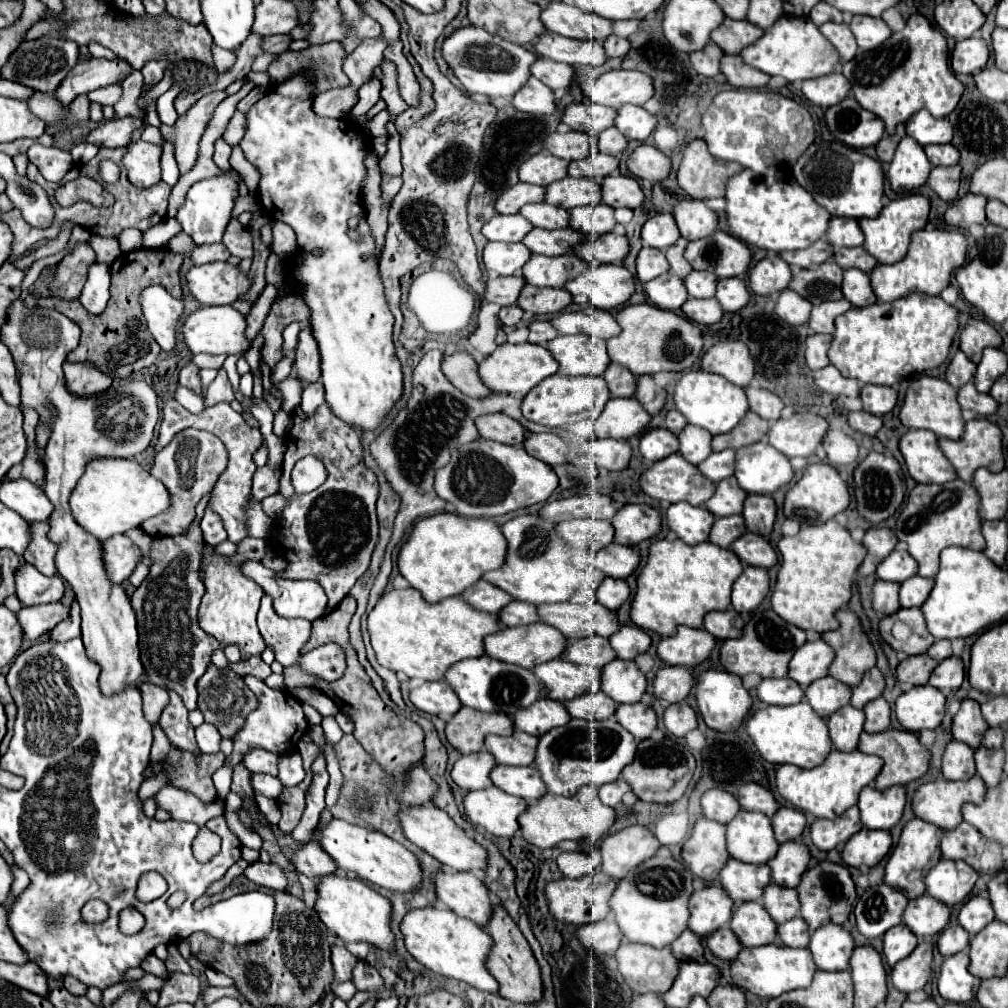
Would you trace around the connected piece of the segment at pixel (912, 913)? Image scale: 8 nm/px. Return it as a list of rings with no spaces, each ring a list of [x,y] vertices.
[[[921,895],[907,903],[907,909],[903,913],[903,923],[917,937],[935,935],[935,933],[941,933],[943,927],[947,925],[949,913],[951,911],[945,903],[939,903],[937,899],[931,899],[929,895]]]

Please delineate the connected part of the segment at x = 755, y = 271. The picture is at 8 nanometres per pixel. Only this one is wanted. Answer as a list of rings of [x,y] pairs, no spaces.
[[[779,255],[761,259],[749,273],[749,287],[757,295],[769,295],[781,291],[789,285],[789,281],[791,281],[791,269],[783,259],[779,259]]]

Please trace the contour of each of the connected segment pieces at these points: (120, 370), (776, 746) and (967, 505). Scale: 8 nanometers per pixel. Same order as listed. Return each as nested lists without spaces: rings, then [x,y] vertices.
[[[137,249],[131,253],[121,253],[119,259],[111,263],[111,299],[107,303],[107,309],[101,315],[87,313],[78,300],[57,301],[51,297],[41,297],[37,301],[37,307],[41,309],[55,309],[63,315],[67,315],[71,321],[75,321],[81,327],[81,343],[77,349],[67,353],[67,361],[71,363],[91,363],[101,373],[113,377],[113,379],[129,379],[135,377],[145,367],[151,367],[161,347],[155,343],[155,339],[147,333],[147,327],[143,323],[137,295],[147,285],[163,285],[173,297],[181,297],[179,287],[179,267],[183,263],[181,255],[173,255],[167,249]]]
[[[801,701],[797,705],[787,705],[787,707],[769,705],[757,709],[747,719],[745,729],[753,745],[757,747],[759,755],[773,765],[791,763],[801,769],[813,769],[821,765],[831,751],[831,739],[827,739],[827,723],[825,719],[819,719],[811,711],[811,705],[807,705],[807,701]]]
[[[953,479],[945,485],[915,485],[907,497],[907,503],[903,507],[903,511],[897,517],[897,525],[893,529],[893,533],[897,535],[899,541],[907,543],[907,551],[911,557],[915,557],[915,561],[919,563],[919,575],[921,577],[935,577],[937,569],[939,569],[939,553],[941,549],[949,547],[949,545],[959,545],[959,547],[967,547],[973,551],[983,551],[985,547],[985,539],[981,535],[981,519],[979,519],[979,495],[977,491],[965,483],[963,479]]]

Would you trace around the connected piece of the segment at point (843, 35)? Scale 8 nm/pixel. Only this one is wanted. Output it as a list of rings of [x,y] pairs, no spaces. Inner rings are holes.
[[[823,23],[819,27],[823,37],[833,45],[833,49],[839,53],[841,63],[847,63],[857,53],[857,41],[851,33],[851,29],[845,23]]]

